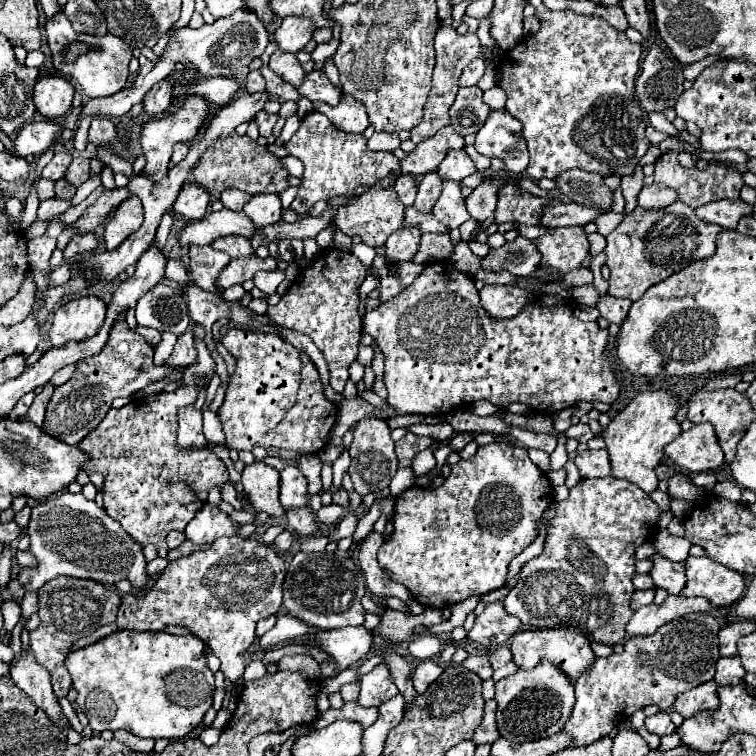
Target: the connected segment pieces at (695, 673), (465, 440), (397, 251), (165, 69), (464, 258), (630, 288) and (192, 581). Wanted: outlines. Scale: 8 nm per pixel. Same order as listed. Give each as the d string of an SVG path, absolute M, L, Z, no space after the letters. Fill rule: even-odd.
M687 614L661 626L653 636L629 638L621 654L595 658L595 664L575 684L577 704L563 732L573 736L573 746L587 746L649 704L655 704L663 712L669 710L679 692L713 680L715 664L721 658L717 634L719 622L713 614Z
M463 432L463 434L455 434L447 444L449 444L453 450L463 450L471 440L473 440L473 434Z
M403 224L385 244L387 254L385 258L391 262L399 260L413 260L415 252L419 250L419 240L421 240L421 230L409 224Z
M235 12L233 16L217 18L213 24L203 24L197 30L193 30L193 28L175 30L173 38L169 40L169 44L163 50L157 64L151 66L151 60L147 60L145 56L139 56L141 72L137 76L137 82L131 88L123 88L121 92L117 92L117 94L113 94L109 98L89 100L83 106L81 118L85 118L85 116L123 116L123 114L127 114L135 104L139 104L143 100L143 96L151 90L153 84L157 84L159 80L171 76L177 64L193 64L205 78L231 76L237 70L249 66L249 62L253 58L261 56L267 44L269 44L269 32L265 30L263 22L255 14L247 14L247 12ZM227 30L233 30L229 34L229 40L227 40Z
M459 242L455 246L455 252L451 256L451 262L453 262L455 270L459 270L459 272L463 272L467 276L473 276L481 268L481 258L475 256L465 242Z
M675 202L667 208L659 208L659 210L645 210L645 208L635 208L631 214L627 214L623 218L623 222L607 236L607 266L611 270L609 276L609 294L615 298L629 298L629 300L639 300L647 288L651 288L653 284L669 278L671 274L683 270L685 266L697 262L697 260L705 260L715 252L715 240L717 234L721 232L721 228L717 224L707 224L705 220L699 220L699 216L695 216L695 210L689 208L683 202Z
M221 538L205 552L193 552L185 558L171 562L161 576L153 582L153 586L145 594L123 596L117 626L127 630L163 630L165 626L187 626L191 634L201 638L205 646L221 660L221 672L235 686L237 692L243 690L243 684L237 680L243 676L245 658L241 656L255 642L255 624L261 618L277 614L281 610L283 600L283 580L285 580L285 560L271 546L265 546L251 538Z

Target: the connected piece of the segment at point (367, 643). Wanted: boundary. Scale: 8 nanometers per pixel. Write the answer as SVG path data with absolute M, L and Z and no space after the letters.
M347 626L315 634L315 644L321 652L329 654L341 670L363 662L373 646L373 634L363 626Z

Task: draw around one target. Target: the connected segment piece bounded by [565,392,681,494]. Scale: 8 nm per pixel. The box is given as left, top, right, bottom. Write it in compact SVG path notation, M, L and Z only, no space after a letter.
M641 392L631 400L631 404L625 410L620 411L611 420L611 424L601 434L593 434L587 424L571 426L565 434L567 438L573 436L579 442L587 442L595 436L603 436L607 450L611 450L611 476L629 480L637 484L643 492L651 494L657 490L659 484L655 468L661 464L665 456L663 448L665 444L671 444L681 434L681 426L675 420L677 408L679 402L669 392Z

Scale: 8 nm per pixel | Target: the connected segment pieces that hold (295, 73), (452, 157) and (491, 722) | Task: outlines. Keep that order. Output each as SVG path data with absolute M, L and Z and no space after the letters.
M283 50L273 52L273 56L269 60L269 68L273 72L277 72L281 78L285 78L287 82L291 82L293 86L299 86L301 80L305 78L305 70L303 70L301 62L291 52L283 52Z
M451 150L447 154L447 158L441 162L437 174L443 180L453 180L453 182L461 182L463 178L467 178L469 174L475 172L475 164L473 160L467 156L465 150Z
M493 698L493 700L487 700L483 722L481 722L481 726L475 730L475 736L473 736L475 744L493 744L493 742L499 738L497 724L495 724L495 710L497 710L495 698Z

